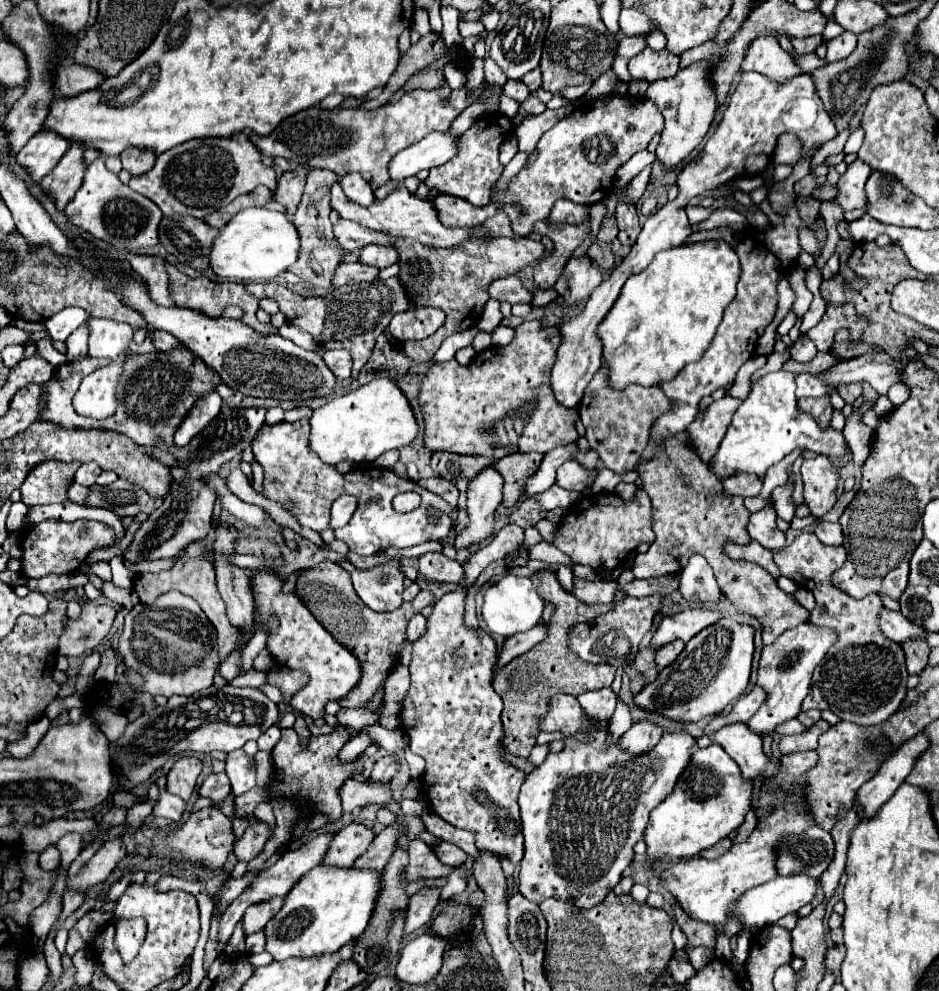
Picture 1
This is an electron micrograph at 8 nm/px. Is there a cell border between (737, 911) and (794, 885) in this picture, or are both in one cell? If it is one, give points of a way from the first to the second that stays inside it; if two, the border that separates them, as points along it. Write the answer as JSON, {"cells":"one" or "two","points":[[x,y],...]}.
{"cells":"one","points":[[768,902]]}

